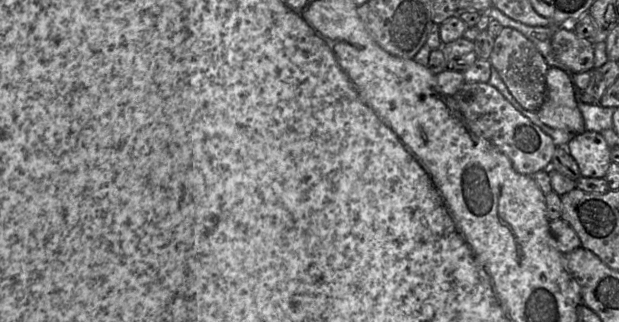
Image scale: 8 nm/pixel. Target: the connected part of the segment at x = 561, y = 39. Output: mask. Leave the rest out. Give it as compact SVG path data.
M558 28L551 46L555 58L568 68L570 73L587 72L594 68L594 48L588 39L580 38L572 30Z

